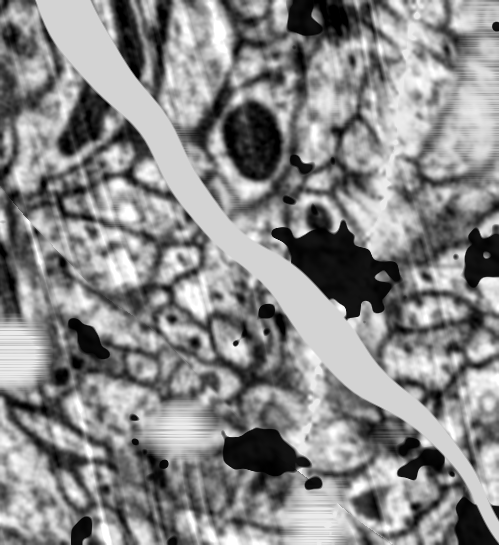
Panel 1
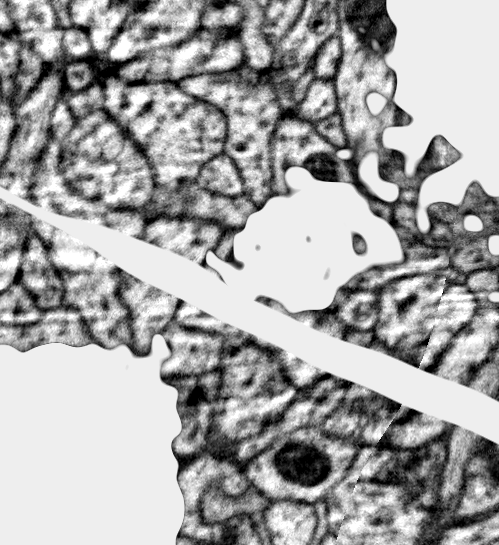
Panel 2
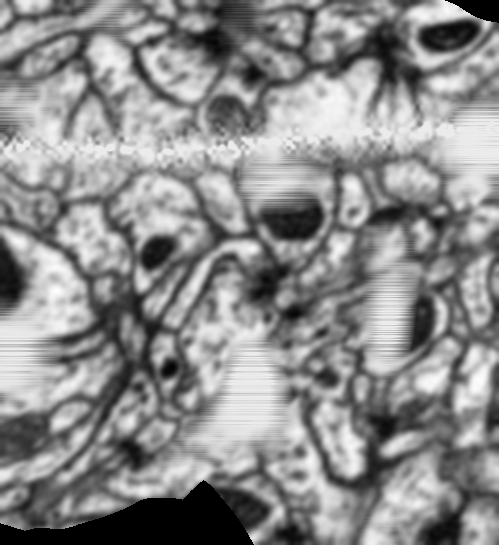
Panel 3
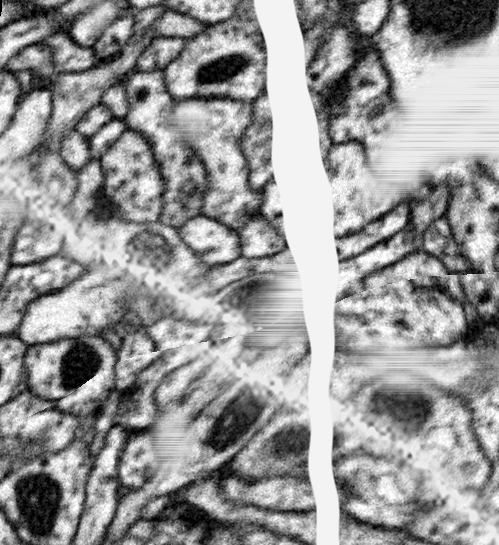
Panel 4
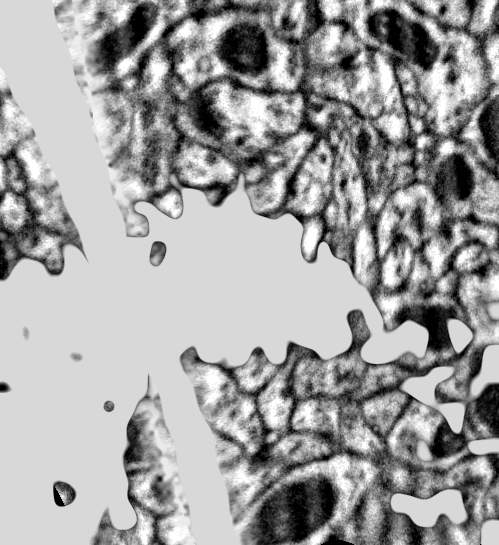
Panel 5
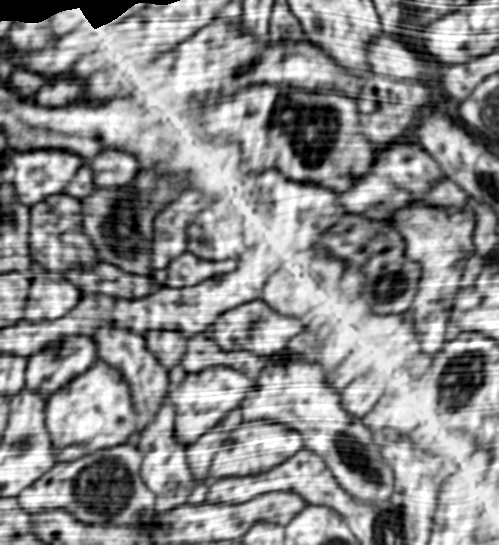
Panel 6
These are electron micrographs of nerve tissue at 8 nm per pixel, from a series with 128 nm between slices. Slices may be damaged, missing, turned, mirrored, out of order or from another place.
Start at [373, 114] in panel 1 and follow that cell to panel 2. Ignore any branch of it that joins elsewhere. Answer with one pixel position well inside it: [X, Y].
[180, 131]

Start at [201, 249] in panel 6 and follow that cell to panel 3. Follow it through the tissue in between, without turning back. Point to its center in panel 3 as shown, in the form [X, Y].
[224, 205]

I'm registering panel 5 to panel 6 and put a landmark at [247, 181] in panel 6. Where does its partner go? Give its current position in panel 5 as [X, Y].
[192, 95]

